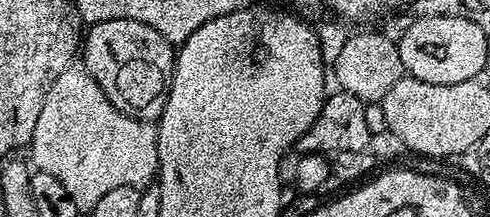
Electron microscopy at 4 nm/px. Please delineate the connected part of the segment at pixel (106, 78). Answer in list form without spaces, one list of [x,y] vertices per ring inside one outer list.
[[[108,19],[94,23],[83,35],[83,67],[119,113],[157,121],[169,100],[169,86],[173,80],[175,47],[169,42],[163,32],[143,21]]]

